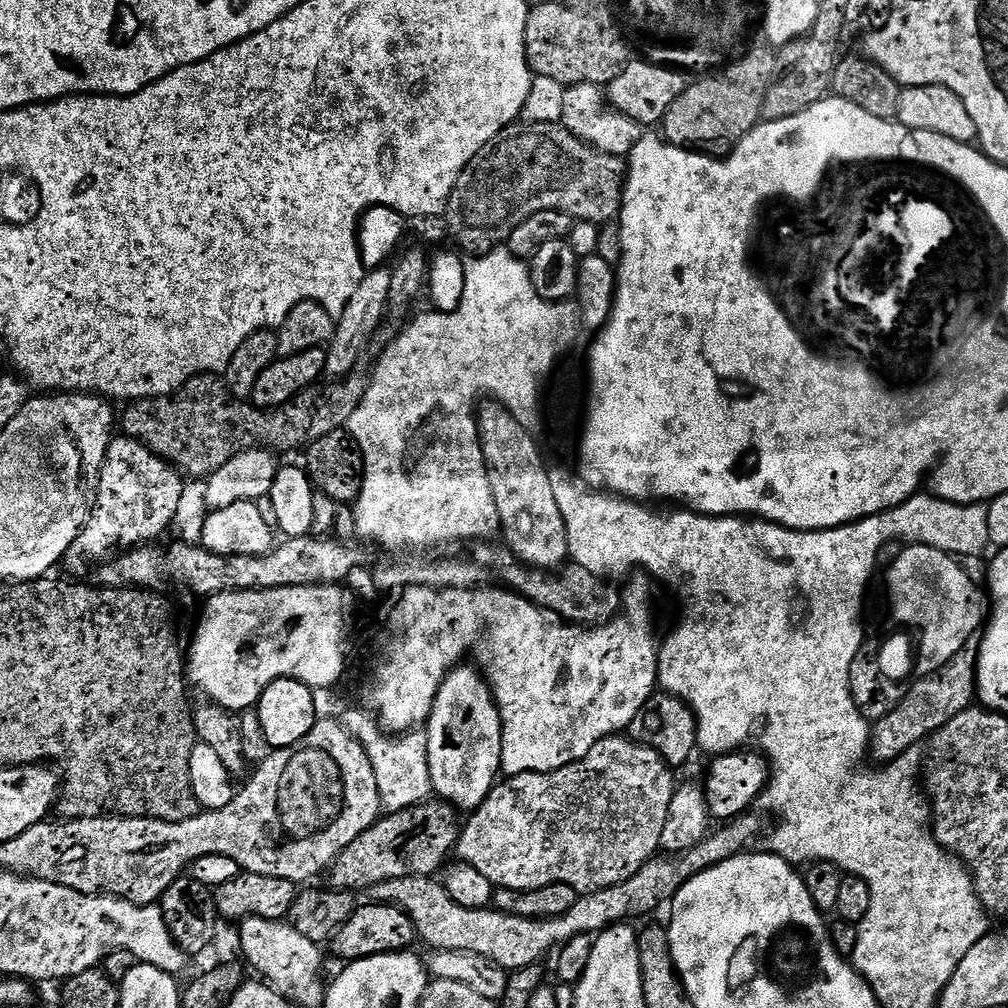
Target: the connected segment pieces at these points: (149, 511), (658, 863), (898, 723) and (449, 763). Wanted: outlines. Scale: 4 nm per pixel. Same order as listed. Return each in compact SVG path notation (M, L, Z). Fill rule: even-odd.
M123 434L117 435L108 444L108 452L95 485L94 507L80 529L75 551L99 561L109 555L107 552L111 548L123 549L133 542L148 542L151 536L162 535L164 527L175 518L180 508L180 495L184 492L180 480L182 476L177 469L160 457L153 456L140 441Z
M749 810L743 816L736 816L732 820L721 823L717 827L720 828L717 832L716 829L709 831L708 835L702 838L702 842L698 842L696 846L685 852L653 856L651 860L646 861L642 866L642 870L638 870L638 874L626 878L626 882L618 882L614 886L606 886L602 890L577 895L574 906L570 906L570 910L566 910L566 914L545 916L542 920L535 920L529 916L515 916L514 914L498 912L492 906L479 908L478 910L466 910L466 906L458 906L458 902L454 902L454 898L450 898L450 894L444 889L443 883L439 879L431 876L407 876L406 878L383 880L371 888L370 896L373 901L381 904L393 904L395 908L402 909L410 918L410 922L414 922L417 937L421 941L425 940L430 946L429 949L438 952L442 950L462 950L470 954L478 954L482 958L494 961L498 967L509 974L521 972L523 968L537 967L541 963L540 959L547 952L553 951L552 953L555 953L563 948L564 944L574 936L599 934L604 929L611 928L613 924L632 922L635 916L644 916L647 912L654 911L659 904L665 903L664 905L667 905L676 899L678 890L682 890L682 886L686 886L686 882L690 882L690 878L694 878L700 872L710 870L730 858L747 853L750 848L748 843L760 831L762 831L761 833L765 831L763 822L754 813L755 811Z
M973 638L939 670L919 677L915 681L917 684L905 691L898 706L894 706L894 710L890 710L890 714L886 714L881 720L875 721L870 732L871 759L880 760L876 762L891 762L905 756L910 749L923 745L939 728L946 726L946 722L973 707L978 696L976 663L979 657L980 640Z
M457 666L449 671L441 682L440 689L436 692L432 713L428 715L426 721L428 765L430 766L433 793L441 801L460 810L479 808L480 803L492 793L502 772L500 759L502 758L504 727L500 721L500 712L496 708L496 699L492 697L492 689L489 688L487 679L475 667L472 668Z

